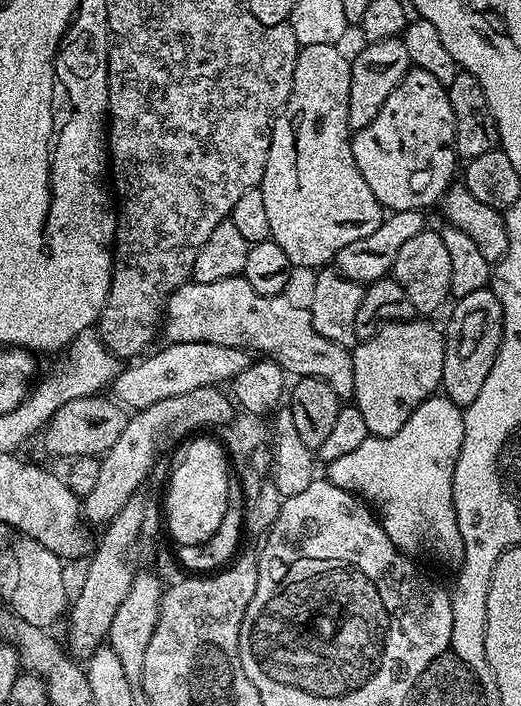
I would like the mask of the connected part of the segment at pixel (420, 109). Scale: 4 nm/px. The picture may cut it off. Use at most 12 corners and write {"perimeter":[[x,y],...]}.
{"perimeter":[[409,68],[352,153],[389,213],[458,172],[446,85]]}

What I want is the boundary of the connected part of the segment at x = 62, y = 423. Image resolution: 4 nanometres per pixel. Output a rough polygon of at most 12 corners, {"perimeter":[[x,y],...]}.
{"perimeter":[[104,394],[66,402],[42,429],[52,456],[99,457],[129,413]]}

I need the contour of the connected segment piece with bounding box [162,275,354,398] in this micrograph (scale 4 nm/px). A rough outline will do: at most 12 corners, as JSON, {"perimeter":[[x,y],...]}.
{"perimeter":[[243,275],[189,282],[164,305],[171,343],[246,348],[354,394],[351,351],[307,307]]}

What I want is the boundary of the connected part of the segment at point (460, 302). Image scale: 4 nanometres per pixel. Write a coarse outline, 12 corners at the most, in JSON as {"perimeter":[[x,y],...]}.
{"perimeter":[[491,287],[461,296],[443,329],[440,388],[478,398],[504,333]]}

